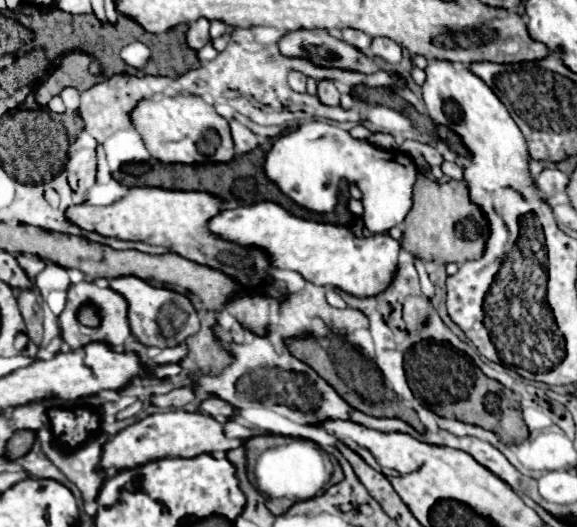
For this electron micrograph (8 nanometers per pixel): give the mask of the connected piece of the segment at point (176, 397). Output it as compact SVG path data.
M178 388L178 390L172 390L164 396L154 396L152 404L158 408L184 408L192 400L194 400L192 388Z

